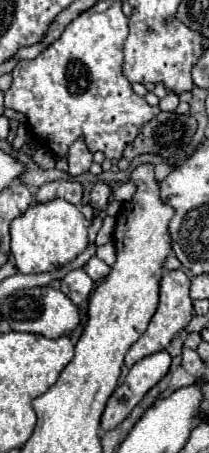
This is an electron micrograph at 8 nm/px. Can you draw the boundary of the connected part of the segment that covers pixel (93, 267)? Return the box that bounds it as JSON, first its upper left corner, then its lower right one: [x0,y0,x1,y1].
[84,257,110,281]

